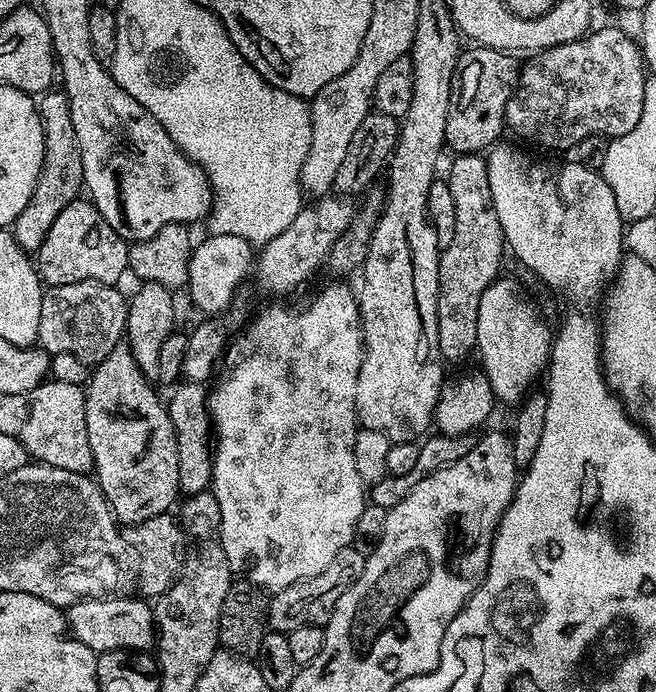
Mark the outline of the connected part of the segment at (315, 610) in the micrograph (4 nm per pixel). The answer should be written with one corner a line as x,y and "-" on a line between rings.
354,546
343,548
335,556
334,562
322,570
322,574
314,574
314,578
306,578
286,586
281,592
275,593
274,598
267,601
267,627
273,632
288,633
290,630
299,630
301,626
323,626
332,617
334,606
349,588
353,580
361,576
365,568
366,558

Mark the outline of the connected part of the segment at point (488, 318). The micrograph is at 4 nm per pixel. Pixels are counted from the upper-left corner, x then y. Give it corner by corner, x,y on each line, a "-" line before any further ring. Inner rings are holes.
498,278
482,294
482,302
478,302
478,338
476,339
476,352
480,356
482,373
489,380
493,388
495,399
502,405
516,406
529,395
532,383
545,375
549,359
552,355
553,329
548,329
542,313
536,309
536,304
524,293
524,288
516,280

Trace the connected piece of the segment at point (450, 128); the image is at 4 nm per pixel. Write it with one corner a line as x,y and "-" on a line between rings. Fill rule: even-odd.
472,46
460,58
452,89
452,105
446,118
445,145
456,154
480,154
491,149
506,132
504,115
516,81
520,79
517,57
497,48

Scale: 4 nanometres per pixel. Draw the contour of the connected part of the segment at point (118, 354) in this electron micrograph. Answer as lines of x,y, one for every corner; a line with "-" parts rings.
126,342
116,344
103,362
95,365
86,388
86,426
93,473
113,516
124,526
165,515
180,494
173,423
167,405
153,388
153,383
138,369

